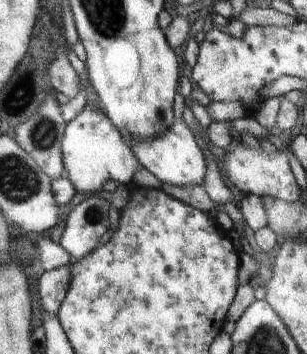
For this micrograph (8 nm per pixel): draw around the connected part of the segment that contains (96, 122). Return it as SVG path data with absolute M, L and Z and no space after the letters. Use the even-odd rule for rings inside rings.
M88 105L77 119L69 123L64 141L64 158L67 175L77 185L80 193L88 193L87 197L97 191L104 191L109 179L119 182L121 186L129 186L134 174L141 168L103 105L100 105L100 109Z

